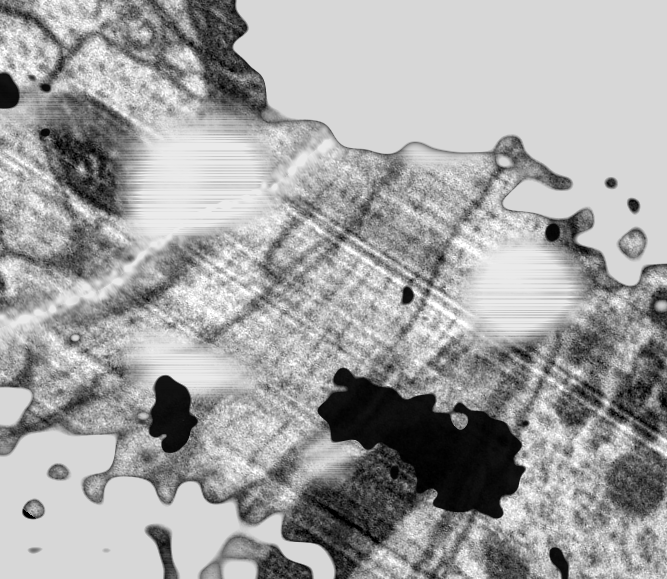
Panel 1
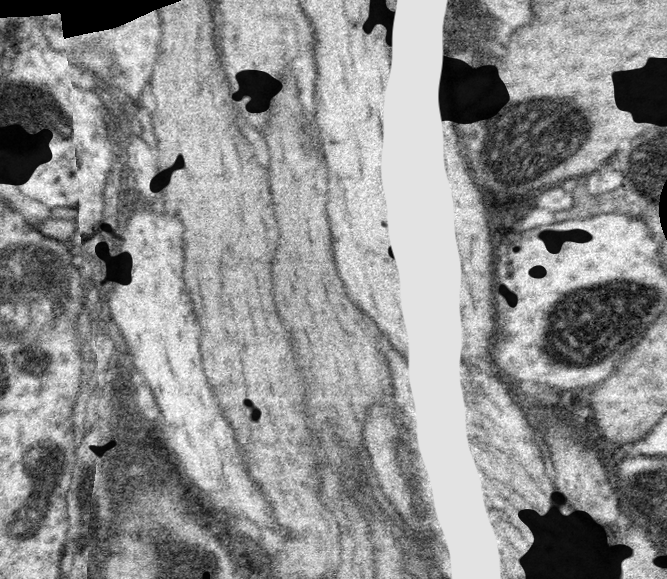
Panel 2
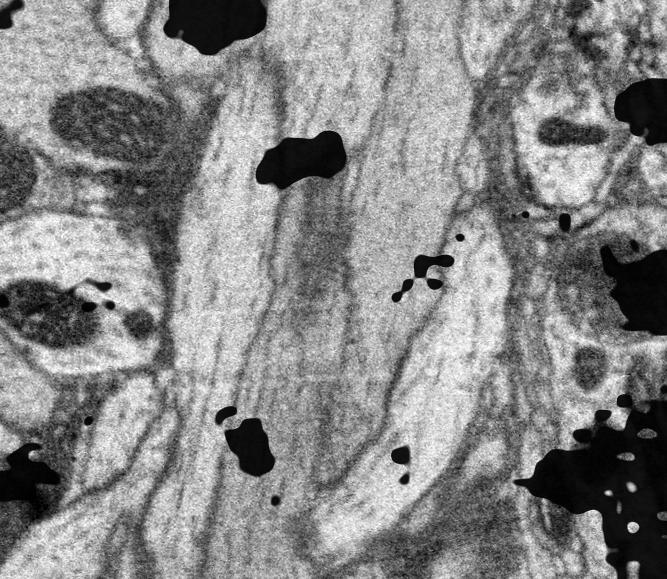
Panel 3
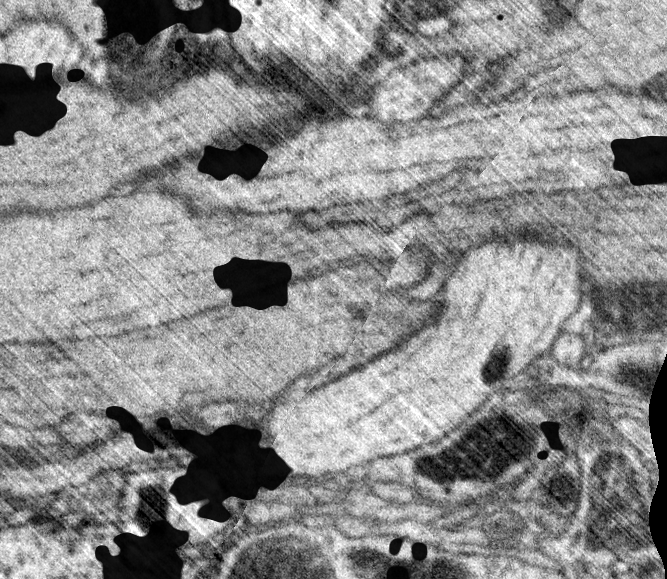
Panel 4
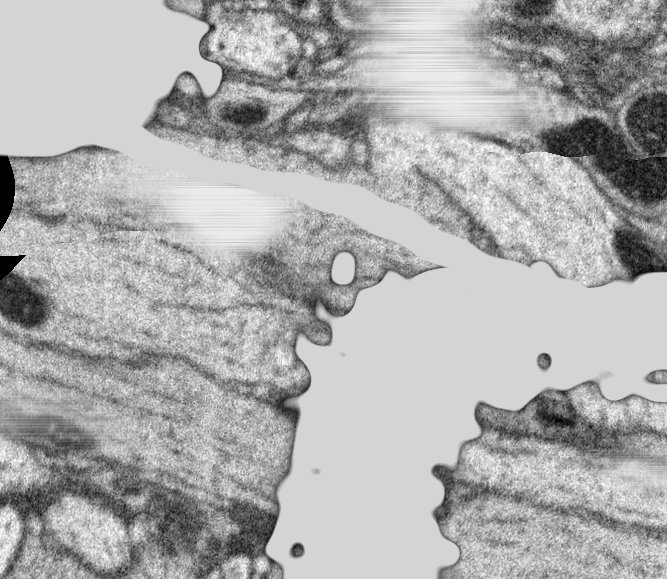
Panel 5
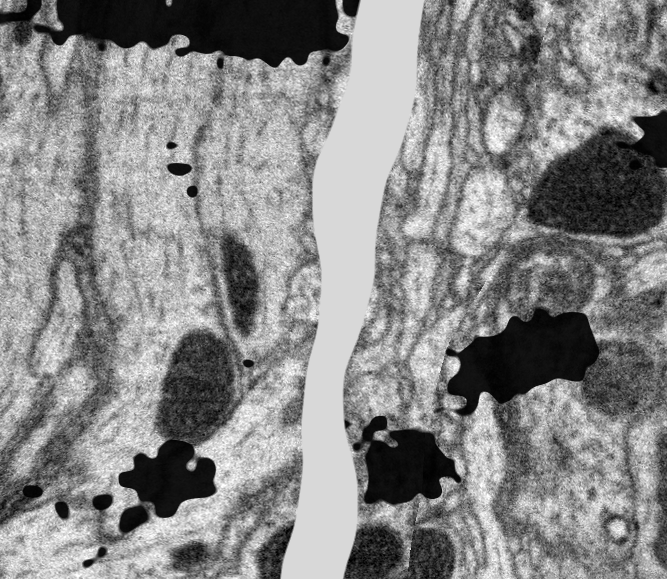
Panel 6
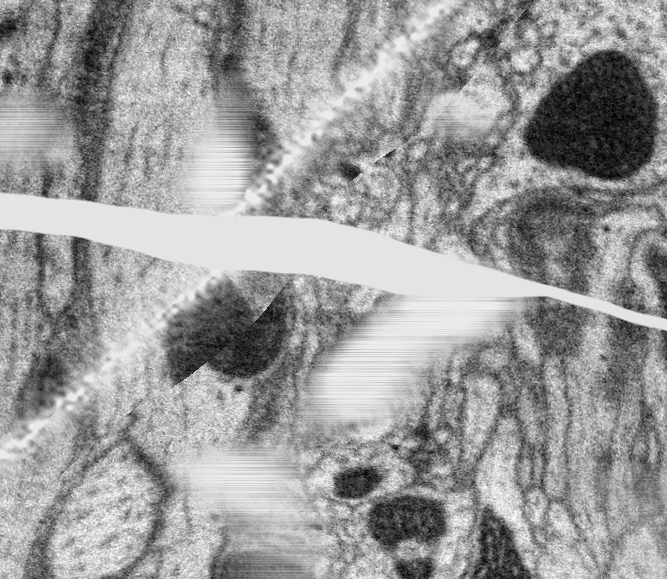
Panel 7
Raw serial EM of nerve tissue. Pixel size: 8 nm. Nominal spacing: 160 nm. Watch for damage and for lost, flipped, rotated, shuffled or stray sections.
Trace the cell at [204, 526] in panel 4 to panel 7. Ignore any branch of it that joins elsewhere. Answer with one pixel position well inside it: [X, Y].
[480, 95]

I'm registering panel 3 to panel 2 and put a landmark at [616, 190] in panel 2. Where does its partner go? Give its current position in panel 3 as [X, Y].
[46, 189]

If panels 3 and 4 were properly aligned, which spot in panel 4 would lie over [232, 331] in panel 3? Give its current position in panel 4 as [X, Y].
[346, 184]

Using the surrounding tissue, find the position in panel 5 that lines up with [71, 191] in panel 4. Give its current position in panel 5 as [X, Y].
[136, 356]

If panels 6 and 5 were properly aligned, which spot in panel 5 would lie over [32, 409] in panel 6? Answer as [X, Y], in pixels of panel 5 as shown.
[465, 493]

